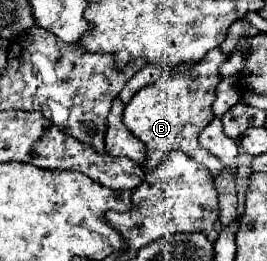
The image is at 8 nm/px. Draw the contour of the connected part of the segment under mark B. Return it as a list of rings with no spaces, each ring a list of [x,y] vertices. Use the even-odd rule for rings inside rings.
[[[217,48],[217,52],[209,52],[207,56],[196,64],[195,68],[198,67],[199,73],[193,72],[193,77],[195,78],[179,76],[179,74],[163,76],[159,82],[141,88],[131,98],[131,102],[127,104],[125,114],[123,114],[123,124],[131,130],[133,136],[137,136],[147,146],[147,164],[145,164],[147,172],[157,168],[171,150],[181,150],[185,154],[191,154],[191,158],[195,158],[203,166],[211,168],[213,176],[221,174],[221,170],[223,170],[221,160],[217,160],[213,154],[209,156],[209,152],[205,152],[199,146],[199,134],[213,120],[211,104],[215,102],[215,88],[217,88],[217,84],[221,80],[217,70],[213,70],[213,66],[219,68],[223,62],[225,62],[225,56]],[[213,54],[215,54],[215,64],[213,64]],[[175,88],[187,90],[187,96],[185,98],[183,96],[181,98],[173,98]]]

